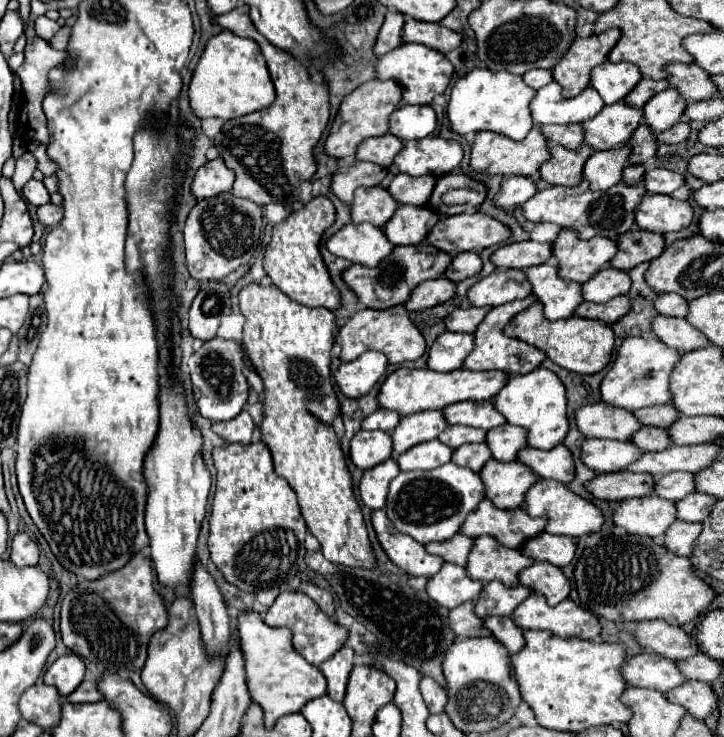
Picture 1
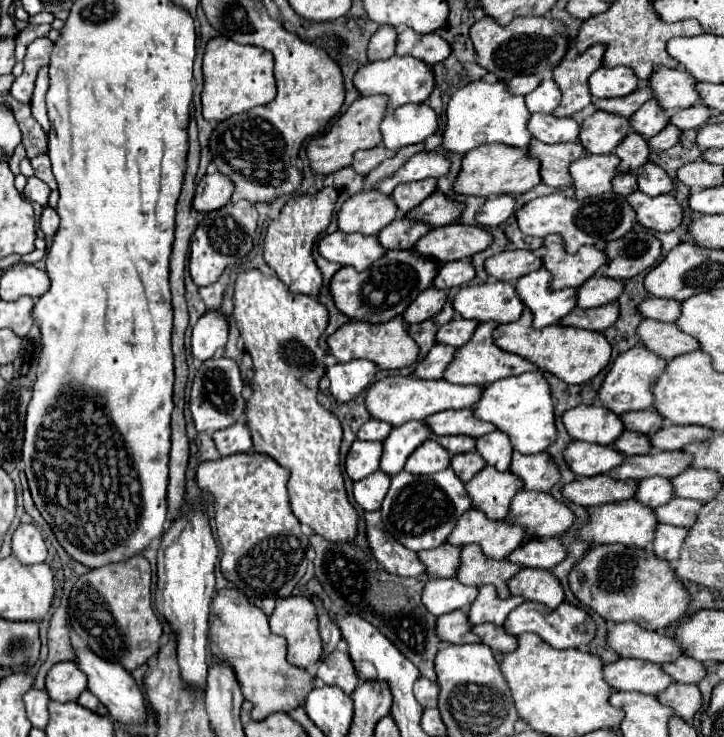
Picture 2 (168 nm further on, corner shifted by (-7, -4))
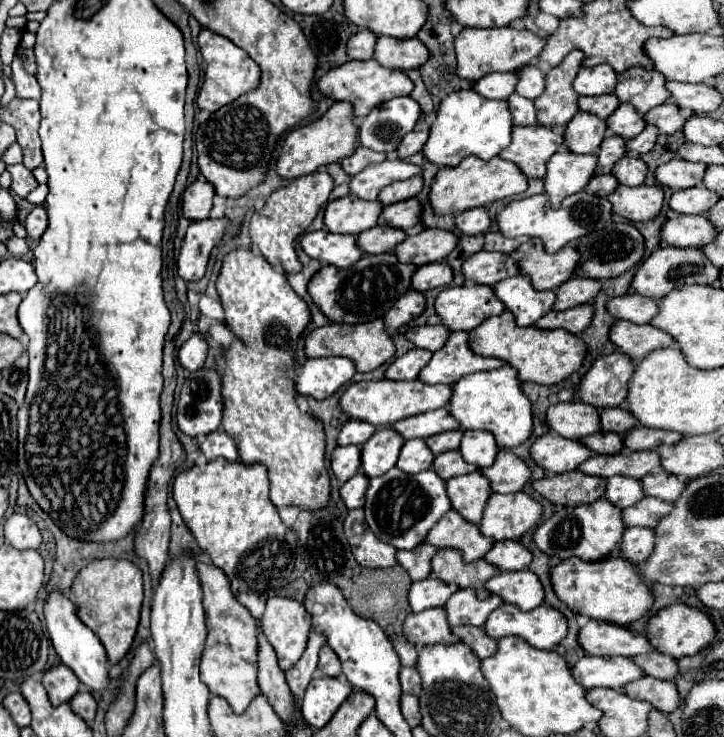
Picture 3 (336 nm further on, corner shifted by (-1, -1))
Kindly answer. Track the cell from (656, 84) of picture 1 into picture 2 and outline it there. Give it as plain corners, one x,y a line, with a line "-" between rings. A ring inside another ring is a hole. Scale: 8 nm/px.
642,84
638,90
634,90
628,96
622,98
608,98
608,100
596,100
594,106
598,110
608,110
612,114
620,114
624,118
630,118
644,102
648,102
652,98
652,92
648,92
648,86

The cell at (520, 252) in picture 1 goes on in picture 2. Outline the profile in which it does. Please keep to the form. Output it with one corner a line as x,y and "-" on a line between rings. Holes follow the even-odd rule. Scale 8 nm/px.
506,250
486,260
486,272
502,282
516,282
542,266
542,258
534,250

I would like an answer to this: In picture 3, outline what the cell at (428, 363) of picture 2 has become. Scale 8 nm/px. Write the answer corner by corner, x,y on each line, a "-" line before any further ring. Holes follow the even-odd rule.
410,349
408,353
404,353
402,357
396,357
384,377
386,379
392,379
392,381
410,381
410,379
416,379
420,369
430,361
432,353
426,351
426,349

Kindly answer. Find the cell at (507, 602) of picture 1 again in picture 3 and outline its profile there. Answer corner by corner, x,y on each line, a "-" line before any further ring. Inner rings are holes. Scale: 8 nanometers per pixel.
458,589
444,605
446,619
452,627
456,625
476,625
482,627
488,615
502,605
502,599
496,595
486,597
484,601
476,599
474,589

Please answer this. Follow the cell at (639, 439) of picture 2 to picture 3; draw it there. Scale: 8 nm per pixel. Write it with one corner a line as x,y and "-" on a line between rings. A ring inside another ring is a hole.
594,433
590,437
582,437
580,443
598,455
614,455
624,451
622,437
618,433

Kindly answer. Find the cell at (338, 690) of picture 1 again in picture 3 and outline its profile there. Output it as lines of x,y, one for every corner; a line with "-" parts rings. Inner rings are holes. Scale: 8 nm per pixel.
324,645
324,647
320,649
318,657
320,657
320,659
318,659
318,669
320,669
320,673
324,673
324,675
328,675
328,677
340,677
340,675
342,675
340,661
338,661
336,653
334,653
328,645

